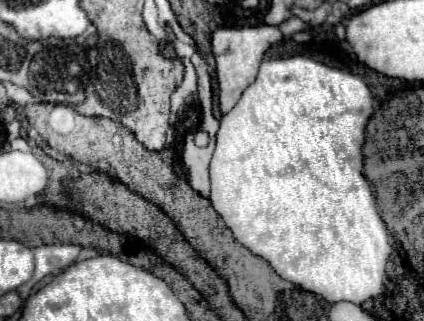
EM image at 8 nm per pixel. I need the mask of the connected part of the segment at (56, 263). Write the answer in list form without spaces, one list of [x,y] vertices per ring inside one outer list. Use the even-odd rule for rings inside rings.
[[[39,246],[33,250],[33,256],[35,256],[35,274],[33,278],[23,284],[21,288],[17,288],[17,292],[27,298],[31,288],[41,282],[45,276],[49,274],[55,274],[63,268],[67,268],[69,264],[73,264],[79,256],[81,248],[79,246]]]

